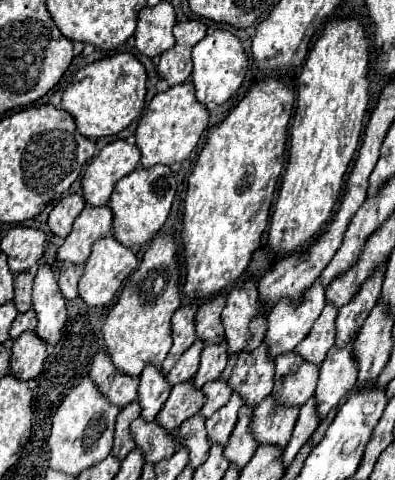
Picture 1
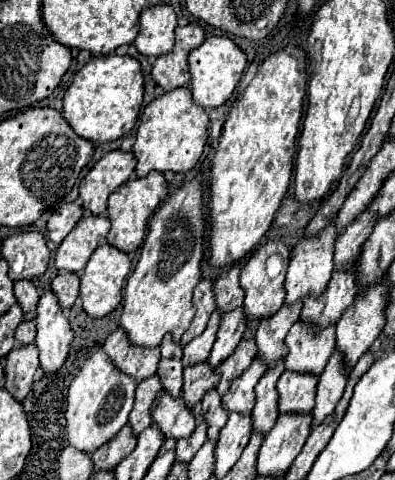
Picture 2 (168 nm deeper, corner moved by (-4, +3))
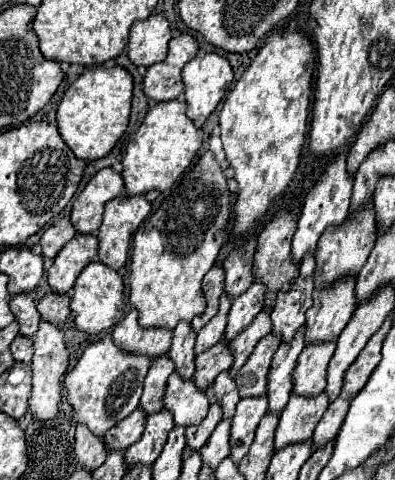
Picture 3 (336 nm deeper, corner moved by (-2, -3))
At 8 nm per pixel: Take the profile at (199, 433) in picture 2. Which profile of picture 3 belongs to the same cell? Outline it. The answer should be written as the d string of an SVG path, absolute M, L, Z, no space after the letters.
M215 401L207 413L207 417L199 423L199 425L193 425L187 429L187 445L193 447L193 449L199 449L211 435L211 431L215 429L215 425L221 421L221 405L219 401Z

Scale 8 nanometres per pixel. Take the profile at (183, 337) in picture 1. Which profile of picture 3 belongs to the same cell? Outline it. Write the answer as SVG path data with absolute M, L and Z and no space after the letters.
M215 265L215 267L211 267L209 269L209 273L205 275L205 279L203 279L203 291L205 291L205 299L207 299L207 307L205 307L205 311L201 313L201 315L197 315L193 321L191 321L191 325L193 325L193 329L195 331L199 331L199 329L203 329L205 327L205 323L207 321L211 321L211 317L217 313L217 309L219 309L219 297L221 297L221 293L223 293L223 267L221 265Z

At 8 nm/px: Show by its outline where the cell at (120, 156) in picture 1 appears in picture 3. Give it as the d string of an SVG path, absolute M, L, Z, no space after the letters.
M113 169L97 171L85 189L75 197L71 209L71 223L77 233L93 235L101 225L103 205L123 193L123 177Z

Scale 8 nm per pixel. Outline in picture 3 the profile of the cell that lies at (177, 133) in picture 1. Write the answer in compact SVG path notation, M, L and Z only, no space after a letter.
M181 99L157 103L149 109L139 129L133 133L133 137L127 143L125 155L123 155L123 181L125 181L125 193L145 195L149 191L167 191L181 173L191 165L191 159L197 155L201 143L203 143L203 131L193 125L193 121L185 115L187 103Z

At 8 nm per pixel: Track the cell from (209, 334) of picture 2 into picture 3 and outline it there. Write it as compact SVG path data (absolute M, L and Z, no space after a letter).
M227 293L221 295L221 305L219 305L219 313L197 333L197 345L195 345L195 353L207 351L209 347L213 347L225 333L227 327L227 313L231 309L231 299Z

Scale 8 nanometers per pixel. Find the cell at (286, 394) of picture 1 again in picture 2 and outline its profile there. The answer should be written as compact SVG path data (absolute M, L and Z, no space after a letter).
M295 323L287 333L285 345L289 349L285 357L287 371L319 377L333 355L333 329L325 329L321 337L313 337L313 333L305 333L305 325Z

